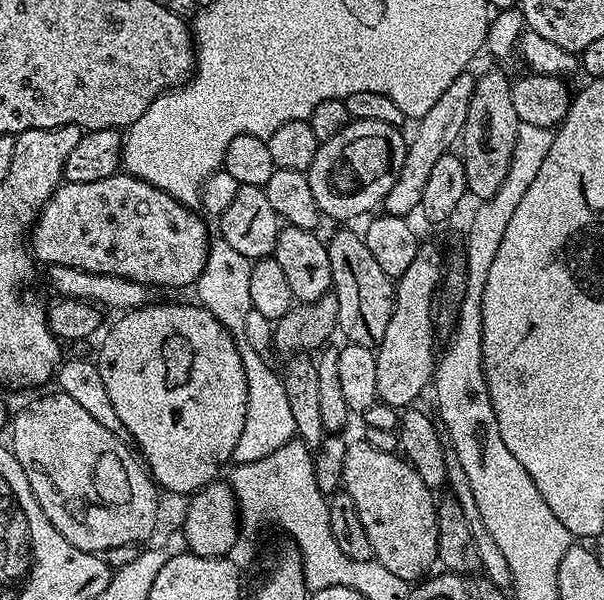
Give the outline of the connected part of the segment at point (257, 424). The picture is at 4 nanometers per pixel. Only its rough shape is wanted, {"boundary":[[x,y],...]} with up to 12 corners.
{"boundary":[[232,332],[247,382],[236,464],[264,458],[295,437],[283,379]]}

